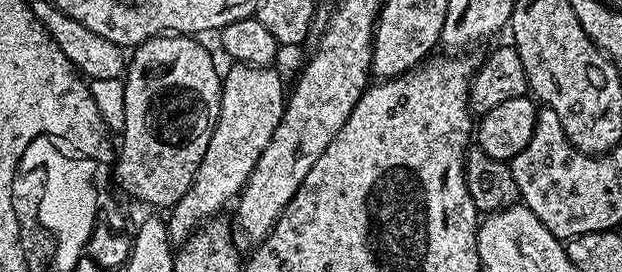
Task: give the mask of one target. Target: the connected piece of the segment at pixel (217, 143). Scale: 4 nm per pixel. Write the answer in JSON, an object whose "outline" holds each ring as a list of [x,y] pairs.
{"outline":[[[237,62],[231,66],[222,75],[218,121],[214,125],[214,133],[210,133],[210,145],[206,145],[202,165],[198,165],[198,173],[194,173],[190,189],[186,189],[184,196],[166,215],[168,237],[176,245],[185,243],[198,228],[209,219],[219,216],[223,212],[220,210],[239,196],[254,165],[258,165],[258,157],[262,157],[262,149],[270,145],[270,137],[274,137],[278,121],[282,121],[286,87],[284,91],[284,83],[276,72],[277,68],[249,67],[246,63]]]}

